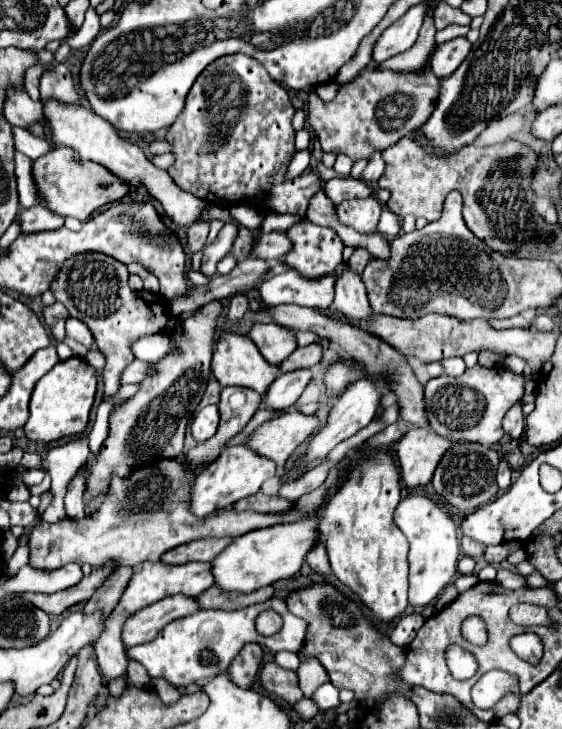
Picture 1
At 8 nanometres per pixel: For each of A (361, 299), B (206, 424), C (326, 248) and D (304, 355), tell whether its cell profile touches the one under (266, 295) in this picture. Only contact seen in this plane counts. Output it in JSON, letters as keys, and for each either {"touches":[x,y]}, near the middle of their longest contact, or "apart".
{"A":{"touches":[332,289]},"B":"apart","C":{"touches":[310,279]},"D":"apart"}

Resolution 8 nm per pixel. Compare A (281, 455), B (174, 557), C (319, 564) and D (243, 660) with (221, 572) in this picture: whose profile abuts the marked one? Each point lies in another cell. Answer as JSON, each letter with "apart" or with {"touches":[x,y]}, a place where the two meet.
{"A":"apart","B":{"touches":[221,551]},"C":{"touches":[311,549]},"D":"apart"}

